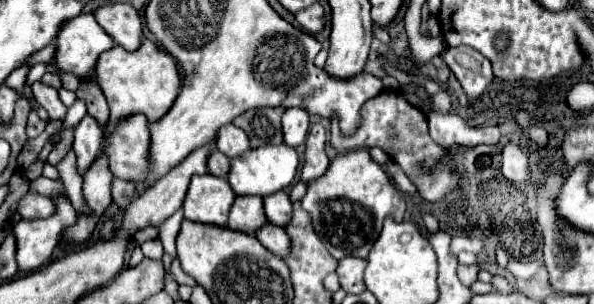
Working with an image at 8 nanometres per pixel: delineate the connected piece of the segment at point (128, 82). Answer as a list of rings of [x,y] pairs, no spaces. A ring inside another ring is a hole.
[[[145,39],[141,47],[133,53],[125,51],[119,45],[103,53],[97,61],[95,79],[101,85],[111,109],[111,121],[109,121],[111,129],[107,129],[109,137],[117,129],[119,119],[127,119],[137,113],[143,113],[149,121],[159,121],[171,109],[181,89],[181,77],[177,75],[177,61],[163,47],[159,47],[149,39]]]

